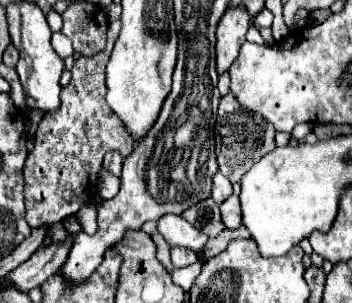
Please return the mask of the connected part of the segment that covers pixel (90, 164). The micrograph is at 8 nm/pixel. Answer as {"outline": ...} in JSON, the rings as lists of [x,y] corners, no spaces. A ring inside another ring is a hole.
{"outline":[[[112,21],[108,29],[108,45],[102,53],[96,53],[92,57],[78,57],[72,67],[72,79],[62,89],[62,105],[52,111],[44,113],[42,121],[38,123],[36,135],[34,135],[34,149],[28,153],[26,165],[24,165],[24,181],[26,181],[26,221],[30,227],[40,227],[44,223],[52,225],[56,221],[64,221],[70,215],[76,215],[82,207],[80,203],[92,201],[98,189],[98,171],[102,167],[102,157],[108,151],[120,151],[122,157],[128,157],[134,149],[134,141],[124,129],[122,121],[112,113],[108,107],[104,95],[106,95],[106,81],[104,81],[104,67],[110,59],[112,49],[120,33],[120,21]]]}

